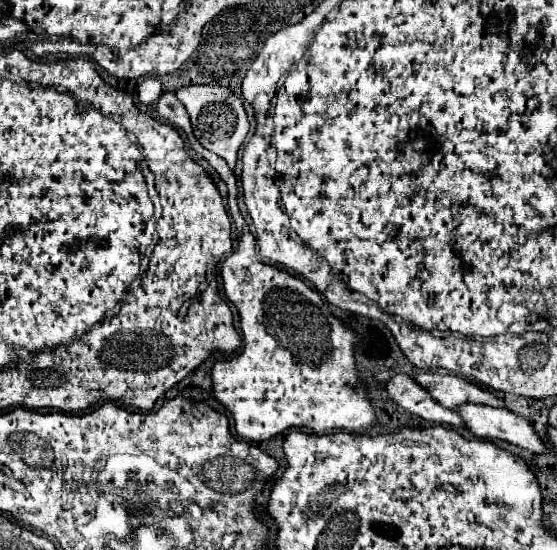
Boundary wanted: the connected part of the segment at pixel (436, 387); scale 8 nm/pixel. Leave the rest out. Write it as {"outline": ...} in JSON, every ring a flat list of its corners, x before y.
{"outline":[[421,371,413,377,439,405,443,407,457,407,463,403,481,403,489,407,503,407,503,403,493,395,483,389,479,389,473,383,467,383,465,379,457,375,441,375,441,373,431,373,431,371]]}

